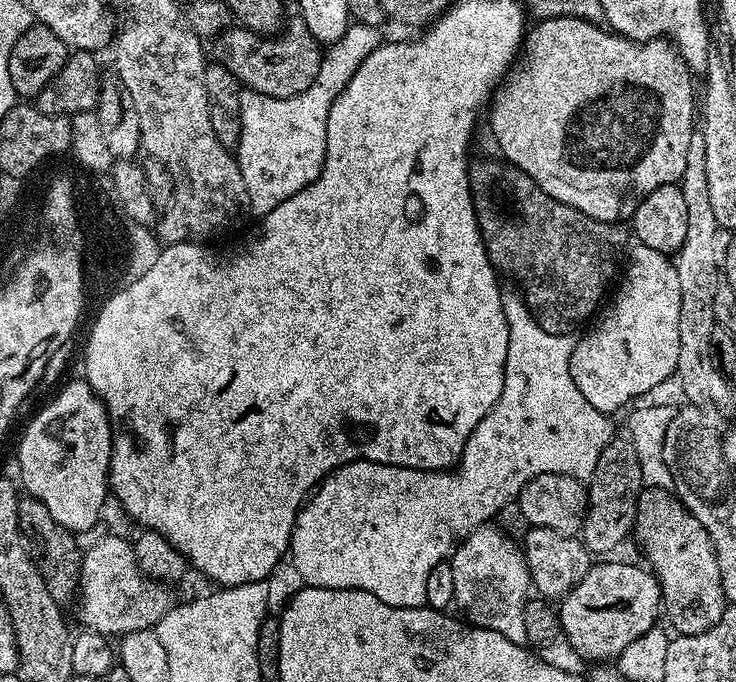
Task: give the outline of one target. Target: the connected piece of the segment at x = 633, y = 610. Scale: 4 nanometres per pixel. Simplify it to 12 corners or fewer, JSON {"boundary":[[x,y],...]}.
{"boundary":[[593,563],[559,601],[563,639],[612,662],[657,627],[647,567]]}

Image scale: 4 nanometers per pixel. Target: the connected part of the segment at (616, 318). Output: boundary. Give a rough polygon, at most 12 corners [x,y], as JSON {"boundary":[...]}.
{"boundary":[[633,245],[574,386],[613,414],[678,366],[678,270]]}

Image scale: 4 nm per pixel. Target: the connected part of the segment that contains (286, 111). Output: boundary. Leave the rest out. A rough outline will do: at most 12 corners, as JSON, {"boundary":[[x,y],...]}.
{"boundary":[[349,23],[305,92],[240,98],[234,155],[263,218],[320,176],[328,111],[381,29]]}

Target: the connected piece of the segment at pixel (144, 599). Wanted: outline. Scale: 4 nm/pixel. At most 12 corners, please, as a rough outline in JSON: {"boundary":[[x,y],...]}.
{"boundary":[[104,536],[80,561],[89,632],[152,630],[174,606],[129,541]]}

